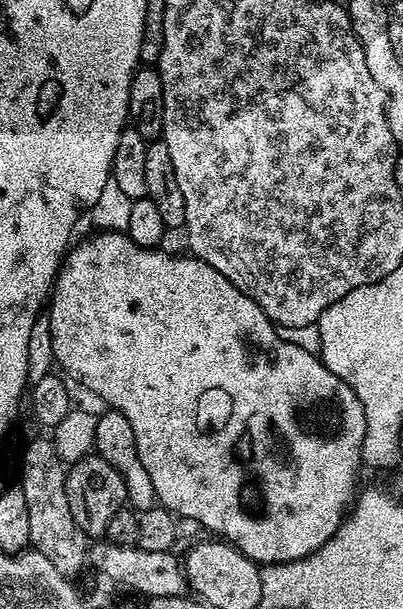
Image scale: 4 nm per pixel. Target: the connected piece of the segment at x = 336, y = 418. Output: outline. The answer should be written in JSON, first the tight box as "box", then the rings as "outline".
{"box":[49,231,365,566],"outline":[[[96,231],[94,235],[79,245],[76,243],[68,251],[59,275],[55,277],[49,297],[54,363],[59,368],[63,367],[62,371],[72,381],[80,380],[93,395],[100,396],[108,409],[123,412],[125,418],[129,418],[137,438],[137,454],[141,458],[141,466],[145,466],[145,474],[149,474],[149,482],[153,482],[156,501],[176,517],[184,516],[216,532],[216,537],[229,542],[259,566],[303,560],[325,546],[343,525],[356,499],[355,483],[359,480],[359,468],[364,467],[365,410],[357,394],[353,394],[350,386],[339,380],[333,370],[323,365],[322,359],[312,349],[311,353],[291,340],[282,340],[276,325],[264,314],[263,308],[245,293],[239,292],[225,274],[213,270],[213,266],[204,260],[191,254],[170,256],[159,248],[142,248],[128,238],[126,231]]]}

